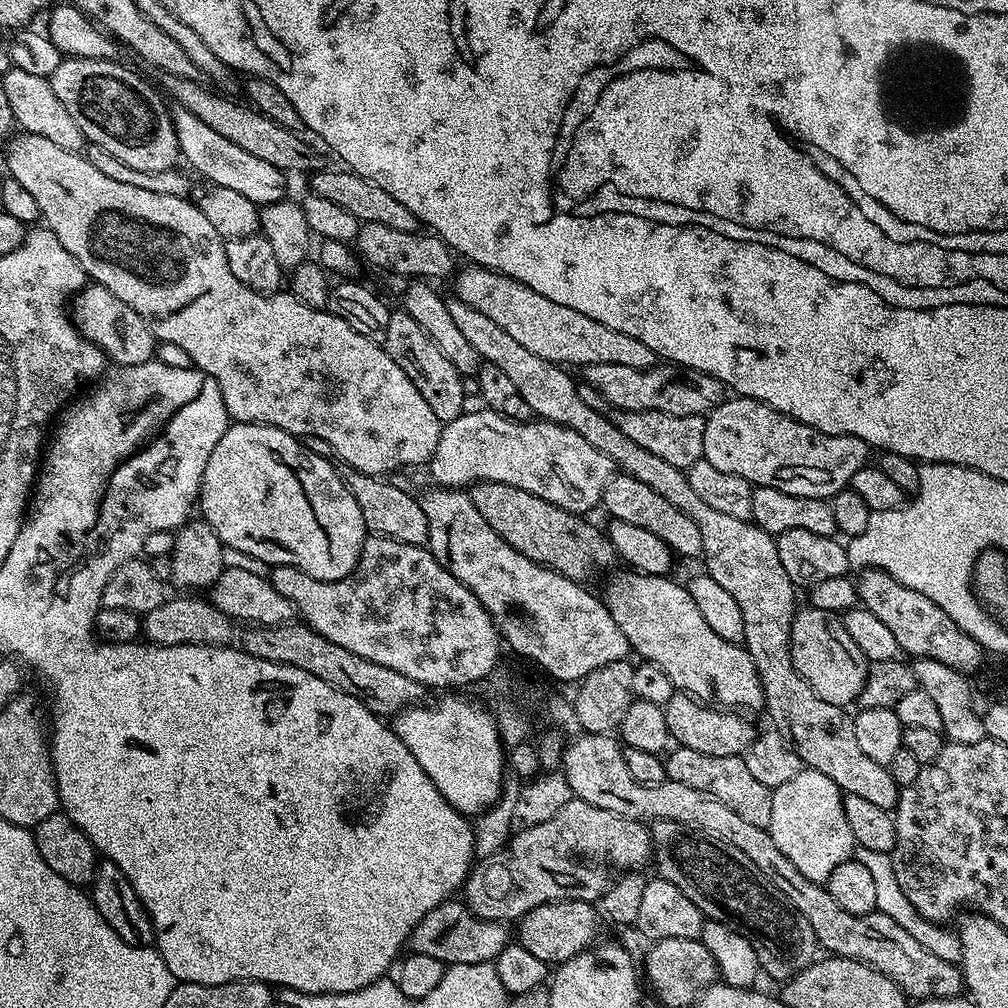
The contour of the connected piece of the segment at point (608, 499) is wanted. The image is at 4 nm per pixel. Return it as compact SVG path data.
M623 474L613 475L608 485L604 487L602 508L609 512L607 515L611 519L631 522L634 526L642 526L642 530L650 530L650 534L658 534L658 538L662 538L662 542L666 542L666 546L670 546L670 550L677 557L700 558L704 555L702 533L698 531L698 526L694 526L694 520L682 510L678 510L678 506L666 502L662 494L650 490L646 482L638 482L638 478Z

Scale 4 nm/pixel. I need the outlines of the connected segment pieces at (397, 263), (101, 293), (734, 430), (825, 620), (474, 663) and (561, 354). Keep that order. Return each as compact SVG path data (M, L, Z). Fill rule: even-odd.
M366 222L360 225L354 248L365 265L373 264L374 267L381 268L384 272L393 272L396 276L408 276L404 278L451 277L454 272L452 249L439 236L424 230L407 232L381 226L378 222Z
M92 282L81 288L70 301L70 315L78 331L101 348L113 365L125 368L153 359L158 341L152 334L152 327L138 310L134 310L134 306L126 306L122 298L114 298L114 294L101 284Z
M733 395L725 399L714 411L706 416L706 438L704 439L704 459L717 470L726 470L726 474L738 474L746 478L753 486L782 490L782 494L794 494L802 498L823 500L838 494L851 485L854 474L869 463L870 449L862 438L853 436L835 436L822 434L770 406L745 396Z
M811 606L801 607L790 630L790 658L794 670L802 674L810 690L814 690L822 702L844 708L859 701L870 662L862 650L858 650L858 642L846 634L844 621L837 613Z
M369 535L364 541L355 570L340 580L319 580L307 576L289 564L278 564L271 569L270 579L274 590L291 602L299 619L314 629L322 638L346 646L350 654L366 658L366 662L378 662L378 666L390 666L406 678L424 685L425 689L460 690L463 684L476 684L497 671L502 641L500 632L482 602L450 570L446 570L419 544L407 544L389 536Z
M464 267L468 268L455 273L454 295L479 313L486 314L495 325L502 326L510 338L515 338L526 350L530 350L530 354L538 354L538 358L546 358L546 362L561 366L621 364L634 366L634 370L653 368L658 362L654 350L638 342L638 338L630 338L630 334L610 330L610 326L602 326L602 322L594 322L594 318L586 318L586 314L570 310L570 306L550 302L550 298L542 298L538 290L530 290L530 286L492 268Z

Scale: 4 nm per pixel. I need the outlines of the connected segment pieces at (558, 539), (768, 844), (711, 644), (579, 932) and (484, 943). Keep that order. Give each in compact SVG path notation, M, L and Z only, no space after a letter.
M477 480L467 489L467 493L470 502L474 502L474 510L478 510L478 514L482 514L486 522L490 522L490 530L510 542L510 546L514 546L518 554L526 554L526 558L544 564L566 578L589 582L603 568L617 563L617 554L607 535L601 529L599 532L594 525L587 524L583 515L562 510L506 482Z
M580 734L580 737L573 744L571 741L565 747L562 773L568 780L575 799L590 802L590 806L610 810L614 814L625 816L628 820L641 822L656 820L652 822L667 822L672 826L683 826L685 829L695 830L697 833L713 836L715 840L726 842L730 846L734 846L734 850L742 850L742 854L746 854L746 858L750 858L750 862L754 862L754 866L758 866L760 875L796 911L802 914L802 918L806 918L806 922L810 922L810 930L814 930L817 945L825 953L857 960L863 964L869 964L872 968L877 968L882 974L889 976L904 991L905 996L913 1001L950 998L961 995L965 991L964 975L960 973L959 967L945 958L938 958L937 954L922 946L909 931L904 930L898 922L894 922L890 915L879 911L870 914L850 914L848 910L842 910L842 906L838 906L838 902L834 902L834 898L825 885L810 882L808 878L798 874L798 868L794 866L794 862L790 862L790 858L786 858L786 854L782 854L782 850L778 850L778 846L774 846L774 838L770 838L767 828L746 822L746 818L739 816L735 810L730 810L730 806L726 806L726 802L718 802L718 798L706 794L702 790L694 790L694 786L686 786L682 782L674 782L669 779L663 780L660 784L639 784L634 778L634 774L630 774L630 770L626 770L624 748L615 739L612 741L611 738L612 736L608 734Z
M623 571L605 586L602 599L614 622L618 622L618 630L626 634L629 649L637 652L641 661L658 666L658 670L670 678L673 689L687 692L701 702L725 710L743 710L748 714L764 708L762 682L758 678L758 670L754 670L750 654L743 646L726 642L726 638L718 638L718 634L710 630L706 618L702 618L694 598L690 598L683 583L675 584L668 576L643 576L640 572Z
M587 900L546 902L542 906L534 906L534 910L527 912L518 921L520 928L518 942L526 950L530 950L530 954L542 958L544 964L559 966L587 949L597 939L595 936L600 928L599 923L601 924L601 921L598 919L597 909Z
M449 898L439 904L430 914L426 914L418 926L414 926L410 937L410 948L418 954L430 954L446 966L454 964L490 964L496 961L498 954L510 943L508 924L490 922L478 918L468 909L467 904L456 898Z

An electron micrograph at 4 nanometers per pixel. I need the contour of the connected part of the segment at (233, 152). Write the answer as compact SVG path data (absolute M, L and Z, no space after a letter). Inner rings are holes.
M176 106L171 109L171 113L180 143L180 155L183 163L188 163L187 167L193 173L196 171L198 175L205 176L208 182L217 188L238 190L238 194L250 198L250 202L258 206L276 204L279 200L285 199L286 176L278 170L278 166L270 166L270 162L265 162L262 158L257 158L255 154L250 154L250 150L242 150L242 146L234 146L230 138L222 138L218 130L206 126L206 122L190 114L190 110Z

